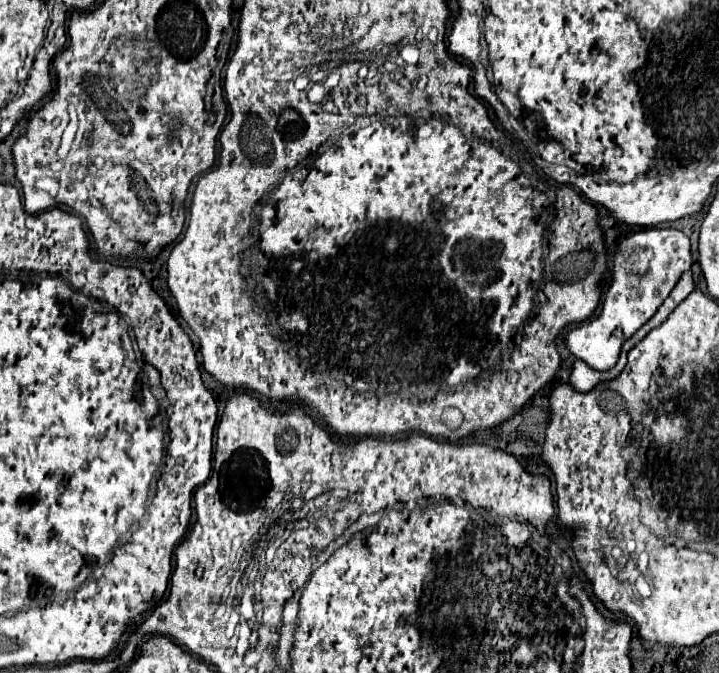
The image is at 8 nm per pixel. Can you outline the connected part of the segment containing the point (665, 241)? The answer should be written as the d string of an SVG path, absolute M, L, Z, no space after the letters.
M645 229L627 236L617 247L611 283L605 291L601 313L571 329L565 335L565 347L571 351L571 355L597 371L613 367L613 363L617 363L621 343L655 315L681 273L689 271L691 265L693 257L689 237L677 229Z

